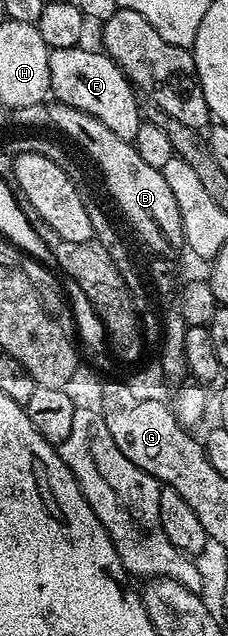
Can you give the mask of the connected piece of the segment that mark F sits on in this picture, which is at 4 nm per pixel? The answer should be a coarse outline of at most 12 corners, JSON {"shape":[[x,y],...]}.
{"shape":[[98,49],[50,51],[50,93],[135,139],[141,102]]}

